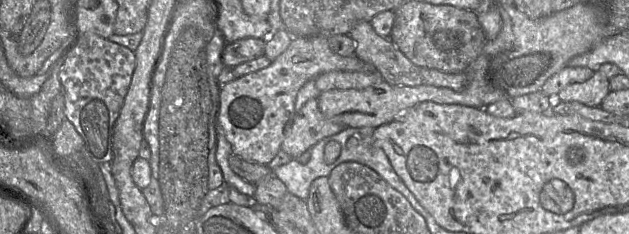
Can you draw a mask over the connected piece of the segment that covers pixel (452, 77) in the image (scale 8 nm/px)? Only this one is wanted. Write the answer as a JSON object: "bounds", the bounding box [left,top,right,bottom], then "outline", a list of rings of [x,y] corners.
{"bounds":[349,21,468,91],"outline":[[[359,21],[356,23],[350,30],[349,35],[355,42],[354,55],[371,65],[379,74],[380,78],[391,85],[430,85],[445,87],[454,91],[461,91],[468,83],[468,78],[465,72],[446,73],[440,70],[413,64],[389,38],[378,35],[369,21]]]}

